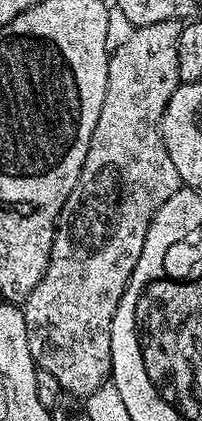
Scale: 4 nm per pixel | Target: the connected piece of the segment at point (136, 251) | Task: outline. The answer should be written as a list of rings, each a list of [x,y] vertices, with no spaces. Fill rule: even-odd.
[[[163,21],[150,23],[133,28],[130,39],[122,43],[122,47],[111,50],[108,59],[108,78],[106,79],[106,99],[102,99],[102,111],[98,111],[98,123],[94,123],[94,135],[90,139],[90,151],[86,155],[86,163],[82,167],[82,175],[78,175],[78,183],[74,183],[74,191],[64,204],[60,213],[60,223],[56,226],[54,243],[50,251],[50,259],[38,287],[30,291],[30,295],[22,302],[24,318],[26,319],[26,343],[30,343],[30,355],[34,359],[37,369],[50,371],[54,379],[58,379],[61,390],[73,397],[86,399],[98,387],[102,387],[109,380],[112,371],[112,356],[110,355],[110,331],[114,323],[114,311],[118,311],[118,303],[128,286],[130,275],[134,275],[134,267],[138,267],[138,259],[142,255],[142,243],[146,243],[146,231],[162,203],[174,195],[182,187],[178,170],[170,159],[170,151],[166,151],[166,143],[162,139],[160,124],[166,111],[166,103],[170,103],[170,95],[182,84],[178,75],[178,39],[182,28],[180,21]]]

